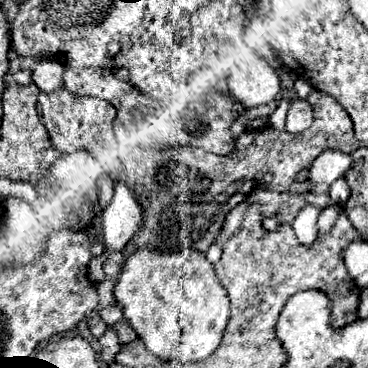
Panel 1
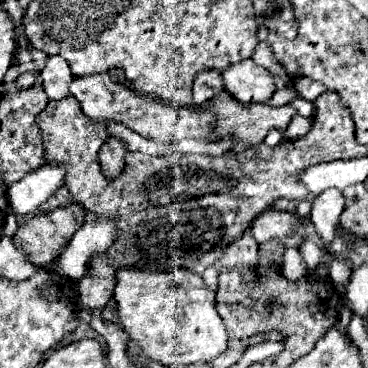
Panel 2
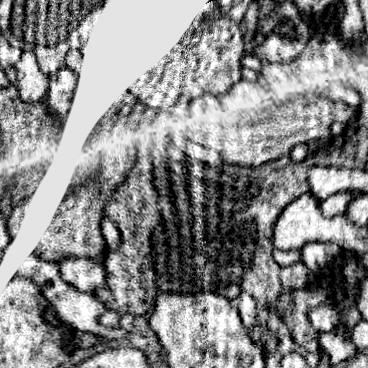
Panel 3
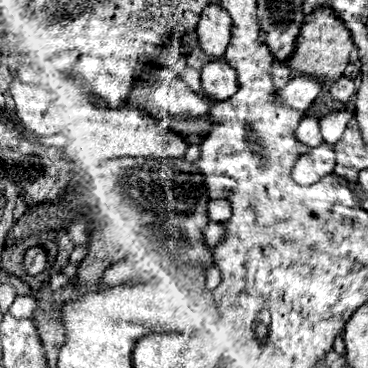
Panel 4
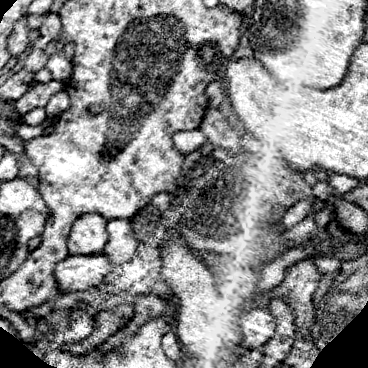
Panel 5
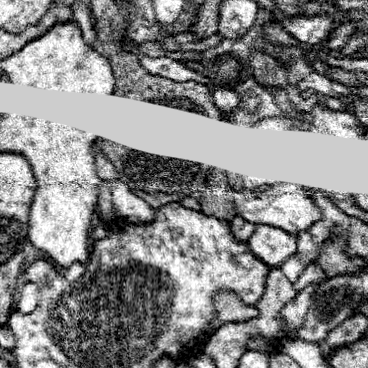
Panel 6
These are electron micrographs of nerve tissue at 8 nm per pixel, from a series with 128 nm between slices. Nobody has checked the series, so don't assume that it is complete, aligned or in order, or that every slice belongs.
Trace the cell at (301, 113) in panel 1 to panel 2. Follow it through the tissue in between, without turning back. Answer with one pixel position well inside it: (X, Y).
(298, 128)

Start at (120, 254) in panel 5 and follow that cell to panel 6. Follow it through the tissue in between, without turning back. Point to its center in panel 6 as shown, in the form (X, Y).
(241, 230)

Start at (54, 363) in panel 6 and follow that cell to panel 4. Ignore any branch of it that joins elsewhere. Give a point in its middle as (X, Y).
(313, 252)

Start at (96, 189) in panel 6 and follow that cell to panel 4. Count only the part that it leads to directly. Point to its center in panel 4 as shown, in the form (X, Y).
(96, 367)

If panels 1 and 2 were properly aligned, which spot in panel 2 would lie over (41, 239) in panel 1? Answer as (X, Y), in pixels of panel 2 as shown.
(28, 241)

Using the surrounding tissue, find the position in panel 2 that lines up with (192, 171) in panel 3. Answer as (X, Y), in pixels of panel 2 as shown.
(173, 173)

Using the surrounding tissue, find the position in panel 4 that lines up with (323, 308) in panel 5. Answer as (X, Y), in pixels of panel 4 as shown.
(0, 184)

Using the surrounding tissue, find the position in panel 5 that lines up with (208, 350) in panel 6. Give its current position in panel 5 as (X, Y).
(61, 121)

